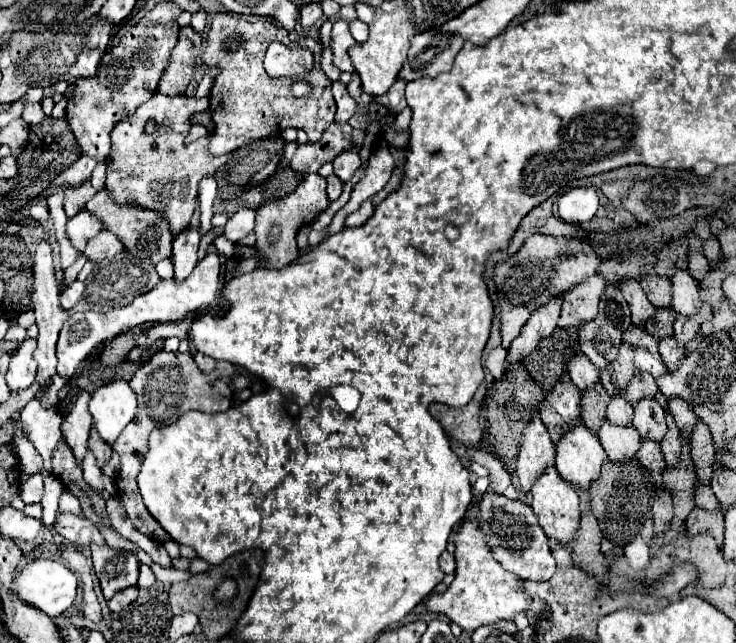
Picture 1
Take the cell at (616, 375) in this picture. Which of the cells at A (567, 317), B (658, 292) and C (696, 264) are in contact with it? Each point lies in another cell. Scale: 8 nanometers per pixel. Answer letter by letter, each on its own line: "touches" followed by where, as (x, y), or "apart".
A: apart
B: apart
C: apart

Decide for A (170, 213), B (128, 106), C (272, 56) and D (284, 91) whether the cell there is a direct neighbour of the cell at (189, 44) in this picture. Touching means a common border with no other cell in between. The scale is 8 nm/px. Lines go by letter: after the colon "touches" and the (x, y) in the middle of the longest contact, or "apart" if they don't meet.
A: touches (169, 95)
B: touches (169, 60)
C: apart
D: touches (202, 52)

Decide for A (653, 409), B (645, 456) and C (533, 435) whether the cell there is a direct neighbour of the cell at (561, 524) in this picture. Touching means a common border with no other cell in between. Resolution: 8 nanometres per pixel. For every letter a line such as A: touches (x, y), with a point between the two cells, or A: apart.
A: apart
B: apart
C: touches (539, 476)

